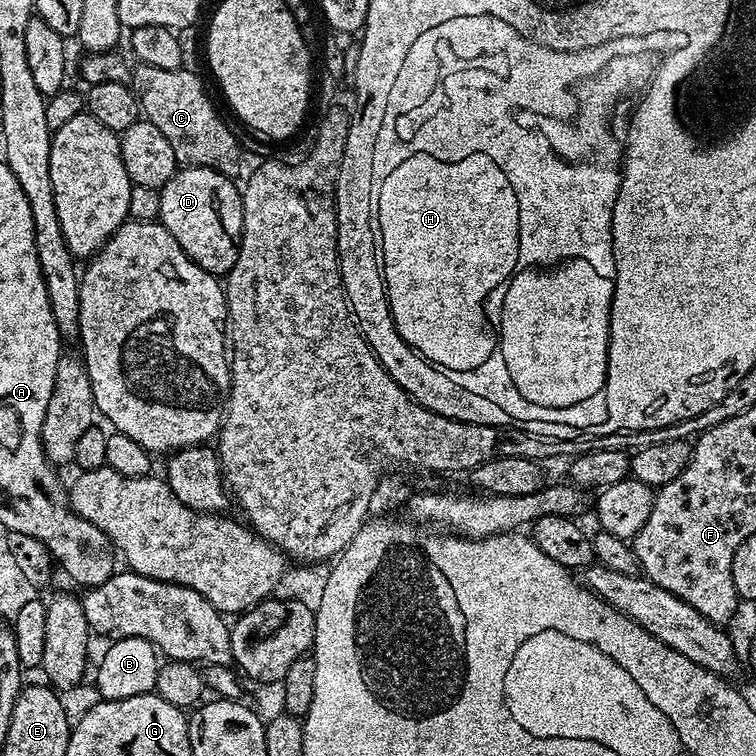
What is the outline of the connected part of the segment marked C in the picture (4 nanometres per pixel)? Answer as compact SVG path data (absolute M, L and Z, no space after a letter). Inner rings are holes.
M137 63L133 67L133 87L139 97L139 105L143 117L150 121L165 135L166 140L173 147L177 163L184 166L195 166L214 169L224 176L235 177L240 168L242 152L235 134L218 114L201 78L194 72L181 66L172 70L161 70L156 66Z

